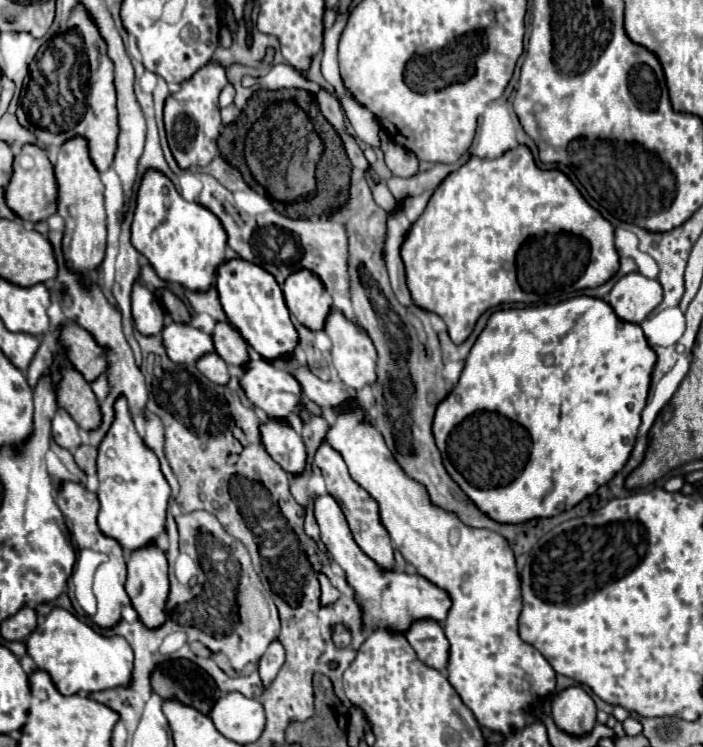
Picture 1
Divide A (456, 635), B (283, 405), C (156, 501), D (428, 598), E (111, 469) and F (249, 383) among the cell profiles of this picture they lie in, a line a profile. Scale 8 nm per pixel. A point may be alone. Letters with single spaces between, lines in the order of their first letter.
A
B F
C E
D

